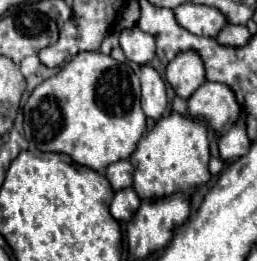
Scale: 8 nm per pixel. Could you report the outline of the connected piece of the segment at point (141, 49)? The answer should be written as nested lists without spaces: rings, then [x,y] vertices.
[[[137,26],[121,32],[121,50],[125,56],[137,64],[149,64],[155,58],[155,40]]]

